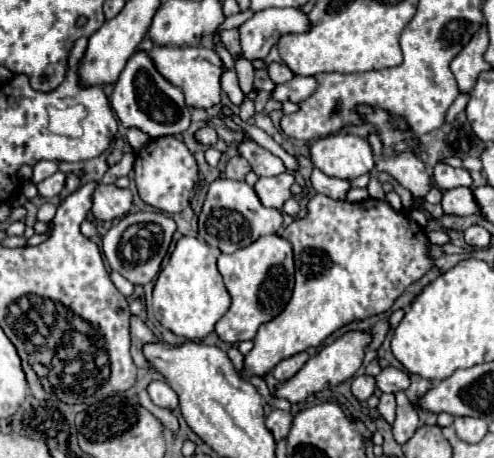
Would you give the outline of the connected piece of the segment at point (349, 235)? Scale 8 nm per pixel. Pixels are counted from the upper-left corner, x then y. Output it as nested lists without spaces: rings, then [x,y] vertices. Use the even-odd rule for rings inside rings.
[[[318,193],[308,203],[308,215],[304,219],[294,219],[284,229],[282,237],[288,239],[294,249],[294,291],[284,311],[258,329],[254,337],[254,349],[244,357],[244,369],[240,371],[242,377],[246,377],[248,373],[252,375],[252,371],[254,375],[262,377],[270,373],[280,361],[300,351],[306,351],[308,347],[318,347],[328,335],[338,331],[342,325],[354,319],[364,319],[388,311],[392,303],[434,265],[434,261],[428,257],[430,243],[424,235],[424,229],[418,223],[412,223],[410,219],[398,215],[386,201],[380,199],[348,203]]]

